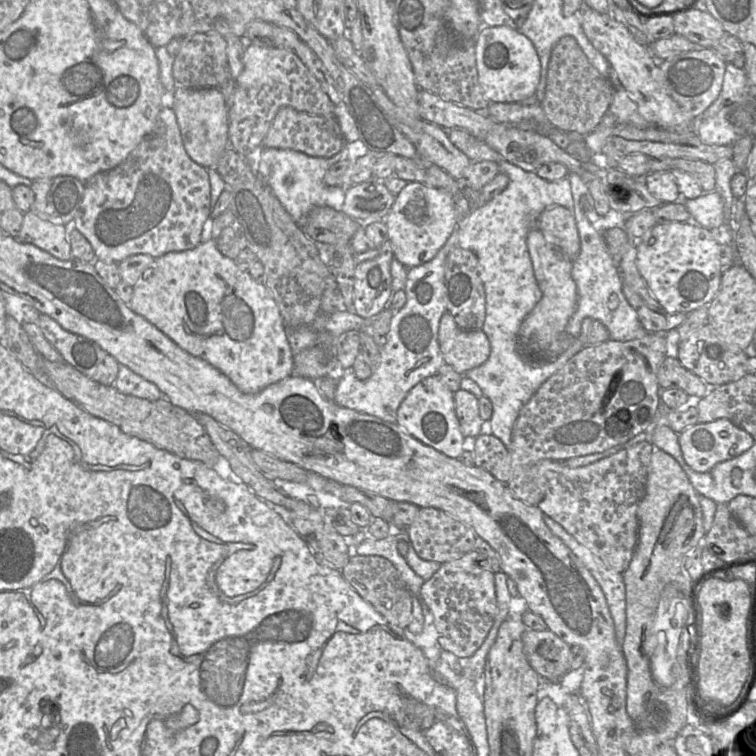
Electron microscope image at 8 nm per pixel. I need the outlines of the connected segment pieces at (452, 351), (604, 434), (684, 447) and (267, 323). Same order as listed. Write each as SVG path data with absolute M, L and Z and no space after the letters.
M448 311L440 319L438 342L444 363L461 375L482 365L491 351L490 342L481 329L460 329Z
M646 333L639 339L625 342L608 339L607 341L597 345L585 346L581 351L579 351L571 359L569 359L568 362L560 370L558 370L554 375L547 379L538 388L531 399L521 408L519 415L513 425L511 443L507 447L510 454L512 476L506 485L514 494L514 496L529 506L538 505L538 503L540 502L540 491L529 476L529 468L540 460L565 461L574 457L603 452L616 445L626 443L631 438L646 431L651 424L661 401L661 387L657 380L657 373L660 365L667 356L668 343L666 343L664 334Z
M726 418L708 423L696 423L679 434L679 444L685 462L699 473L708 472L718 463L738 457L749 450L754 443L754 438L748 432Z
M212 239L199 243L195 248L179 252L169 252L156 258L151 267L152 274L142 278L133 286L133 295L128 303L129 308L158 328L174 343L188 354L206 361L222 373L239 391L245 394L255 394L264 388L293 375L293 353L286 337L286 328L280 314L279 307L270 290L264 283L256 282L247 270L241 270L234 260L223 256Z

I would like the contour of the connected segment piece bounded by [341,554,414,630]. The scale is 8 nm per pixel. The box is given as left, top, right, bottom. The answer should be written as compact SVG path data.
M355 554L350 557L341 574L349 585L394 627L394 630L407 630L412 620L414 595L389 560L376 555Z

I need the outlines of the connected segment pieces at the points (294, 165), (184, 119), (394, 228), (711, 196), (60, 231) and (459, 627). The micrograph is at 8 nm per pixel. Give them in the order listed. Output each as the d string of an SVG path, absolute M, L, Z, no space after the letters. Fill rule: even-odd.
M345 146L336 155L330 157L312 157L290 149L263 148L258 175L271 189L294 222L302 224L303 218L315 207L327 206L337 211L342 210L347 189L326 186L323 178L333 164L347 159L348 149ZM286 178L292 179L291 185L286 185Z
M175 86L172 108L188 156L204 168L215 168L222 152L228 146L227 104L218 88L186 88Z
M407 182L394 196L384 223L394 258L409 269L430 261L445 245L456 228L454 203L448 193L419 182Z
M715 190L695 199L683 199L683 204L694 223L718 234L717 228L725 223L725 215L723 199Z
M32 210L24 213L22 226L15 238L21 243L31 243L60 260L72 258L67 225L42 219Z
M472 550L458 559L441 564L438 571L429 580L424 581L419 592L419 599L433 615L440 647L459 659L470 658L482 646L498 610L495 573L491 572L490 563L479 558L479 555Z

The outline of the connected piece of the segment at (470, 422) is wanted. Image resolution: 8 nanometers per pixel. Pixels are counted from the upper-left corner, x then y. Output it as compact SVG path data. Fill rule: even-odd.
M469 391L454 392L455 412L464 437L480 435L483 419L480 417L478 398Z

